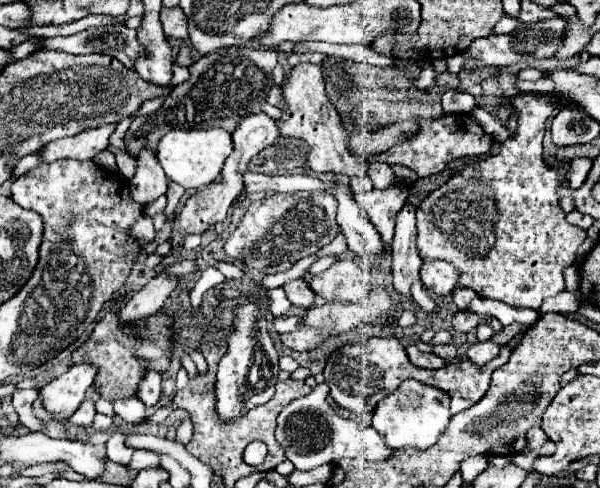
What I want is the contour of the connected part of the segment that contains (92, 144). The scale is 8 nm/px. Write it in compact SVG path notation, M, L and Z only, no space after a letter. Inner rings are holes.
M104 125L98 129L88 129L74 137L50 141L38 151L38 155L44 163L52 163L56 159L94 159L96 153L108 147L108 139L114 133L114 127L116 125Z

